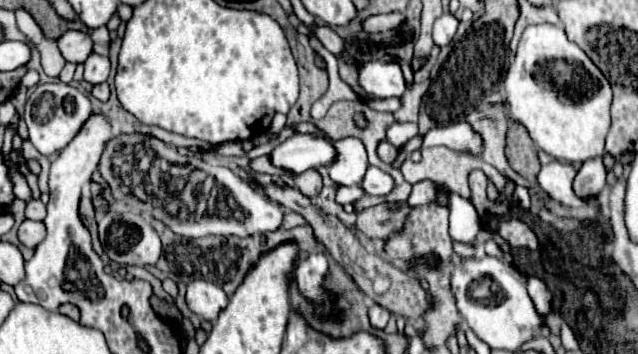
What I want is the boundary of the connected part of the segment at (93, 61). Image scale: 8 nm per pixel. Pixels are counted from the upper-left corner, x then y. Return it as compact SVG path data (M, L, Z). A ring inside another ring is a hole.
M91 54L87 60L85 60L85 74L83 74L83 80L89 82L89 84L101 84L107 80L109 76L109 58L107 56L99 56L99 54Z

